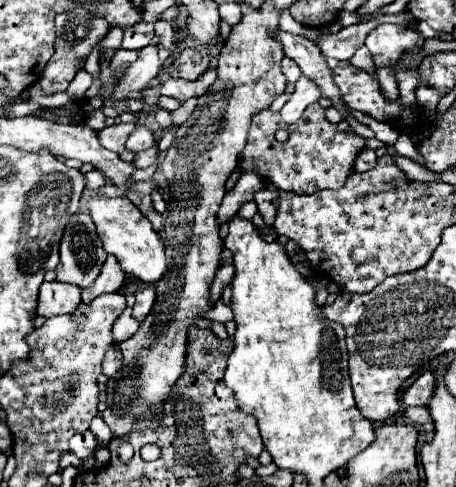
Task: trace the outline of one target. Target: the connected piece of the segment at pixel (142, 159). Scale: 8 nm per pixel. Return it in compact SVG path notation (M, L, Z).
M151 146L151 148L135 154L133 164L135 164L137 168L147 168L147 166L153 166L153 164L157 162L157 158L159 158L159 150L157 150L157 146Z

